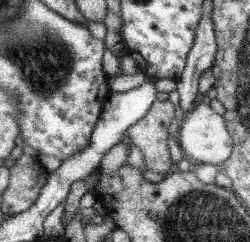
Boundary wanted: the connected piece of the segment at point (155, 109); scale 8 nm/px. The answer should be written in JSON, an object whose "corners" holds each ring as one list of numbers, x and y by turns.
{"corners":[[155,100,147,115,126,131,126,140,131,146,139,147,143,153,145,167,159,173,169,173,173,165,169,154,169,124,175,115,175,106,169,100]]}

